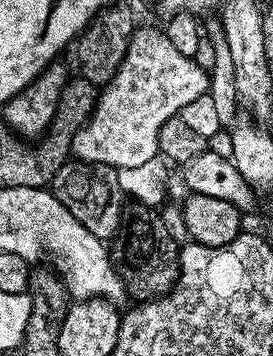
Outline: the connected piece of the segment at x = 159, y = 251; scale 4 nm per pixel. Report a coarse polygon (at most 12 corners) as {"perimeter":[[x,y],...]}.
{"perimeter":[[129,202],[111,241],[126,293],[177,282],[179,244],[160,211]]}

